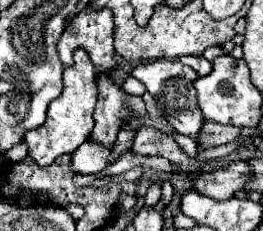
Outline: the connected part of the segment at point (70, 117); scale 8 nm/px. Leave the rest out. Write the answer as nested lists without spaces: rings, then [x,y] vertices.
[[[78,49],[74,53],[74,65],[64,69],[64,89],[58,99],[54,99],[48,107],[46,123],[38,129],[32,129],[26,133],[26,145],[28,145],[28,155],[34,157],[34,163],[46,167],[54,163],[58,155],[68,155],[74,153],[90,135],[94,127],[94,105],[98,99],[98,85],[96,85],[96,73],[94,65],[90,63],[90,57],[86,51]]]

